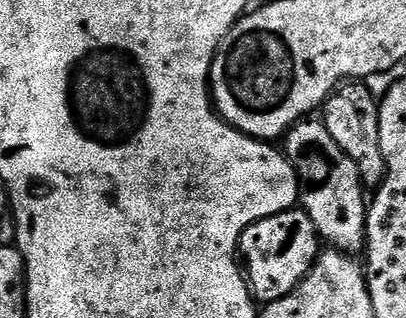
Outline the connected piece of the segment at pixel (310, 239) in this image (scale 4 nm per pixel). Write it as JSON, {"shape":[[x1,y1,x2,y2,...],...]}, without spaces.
{"shape":[[293,207,256,221,240,236,239,256,246,270,246,280,257,302,277,301,298,287,298,283,312,270,312,264,322,252,322,242,316,234,310,215]]}

